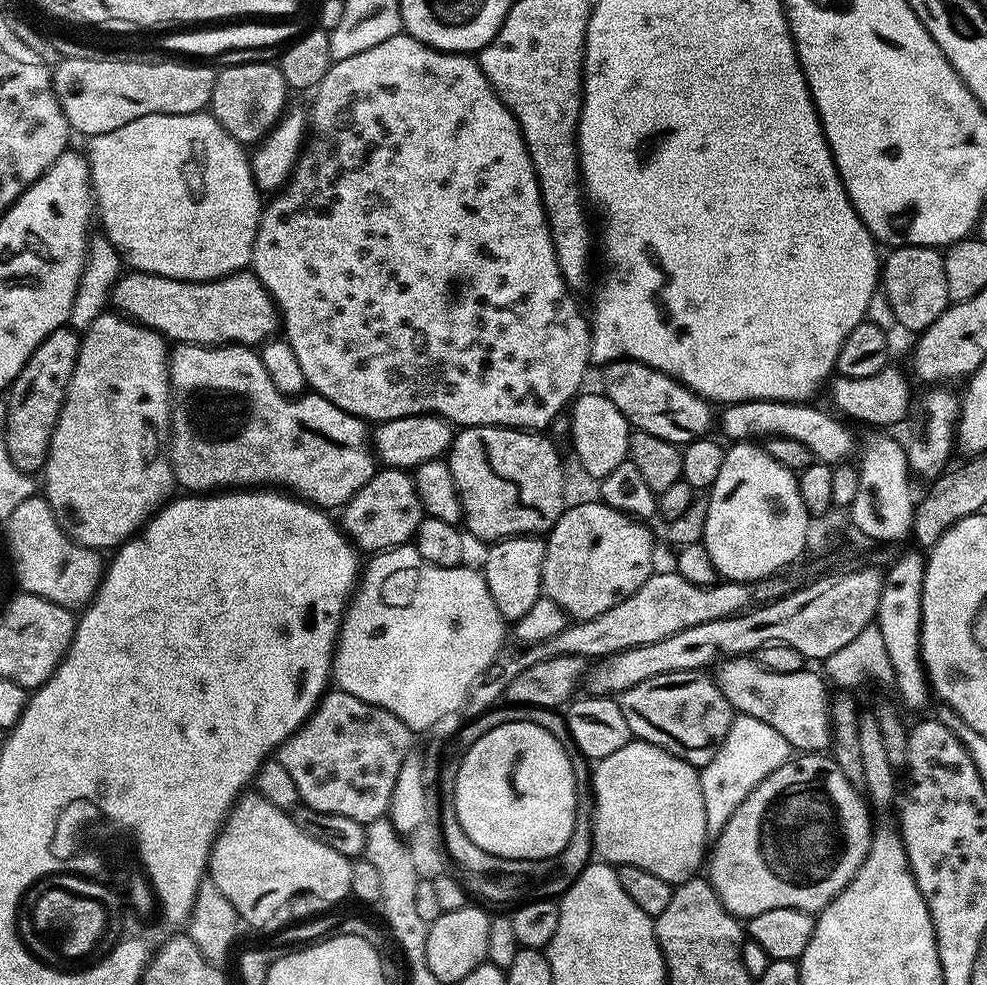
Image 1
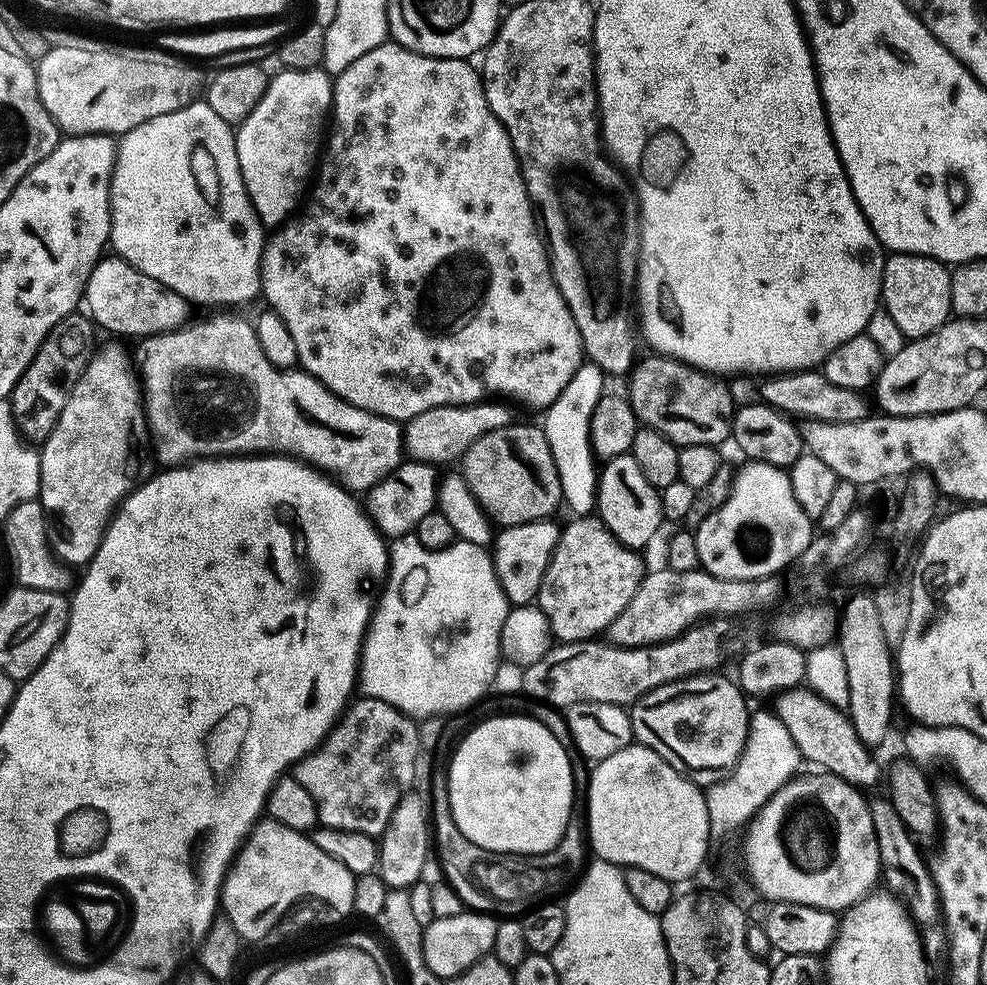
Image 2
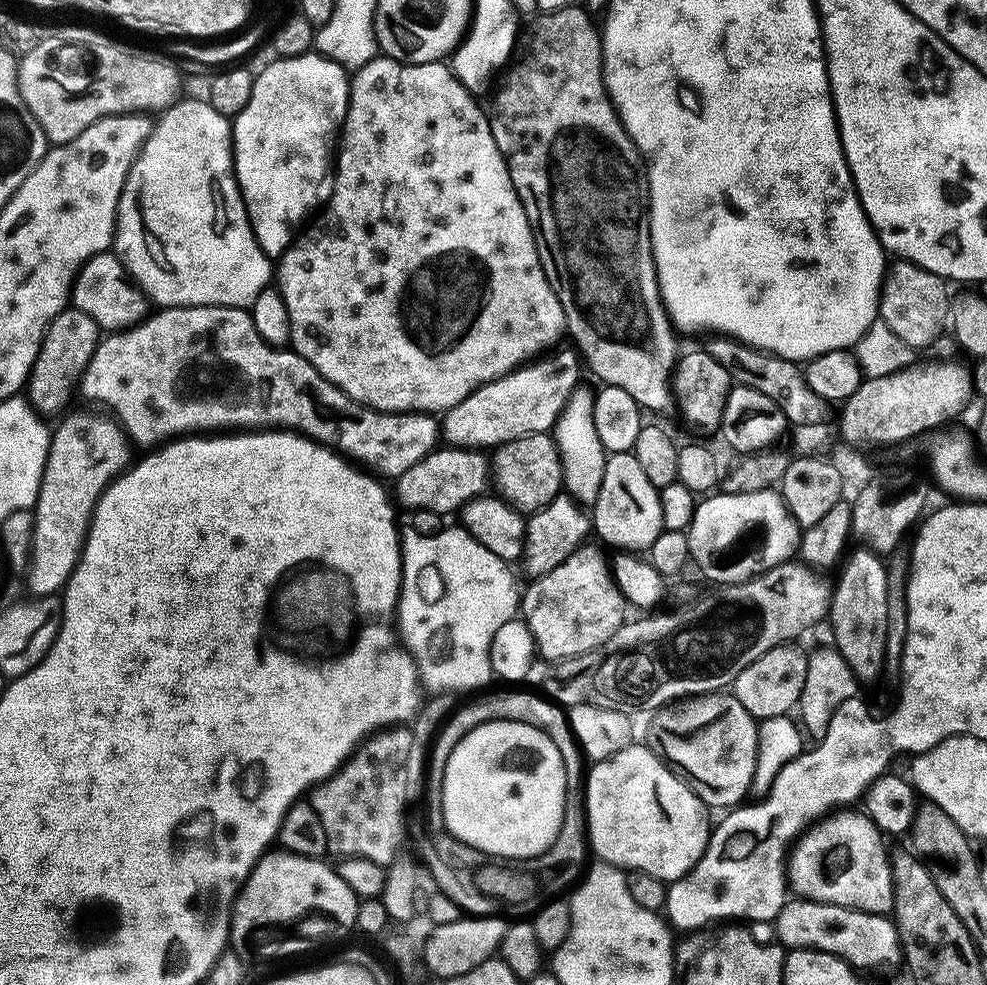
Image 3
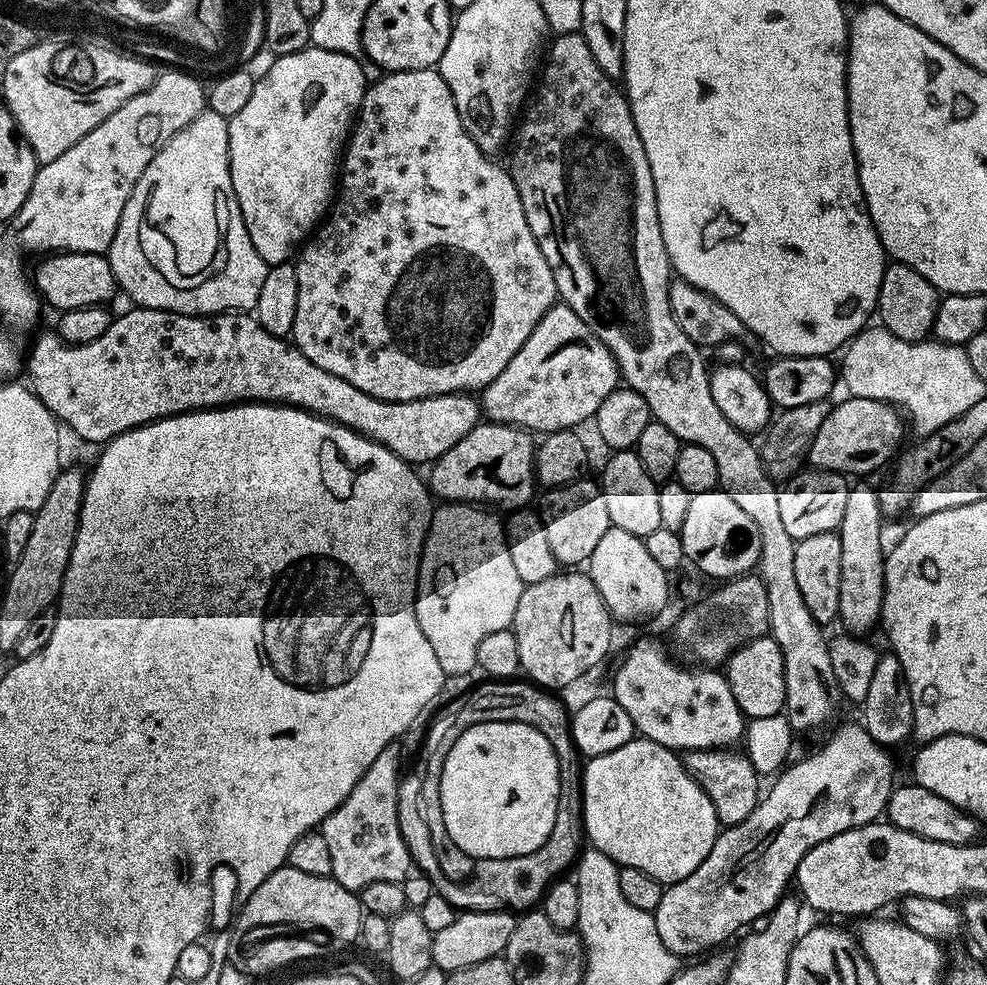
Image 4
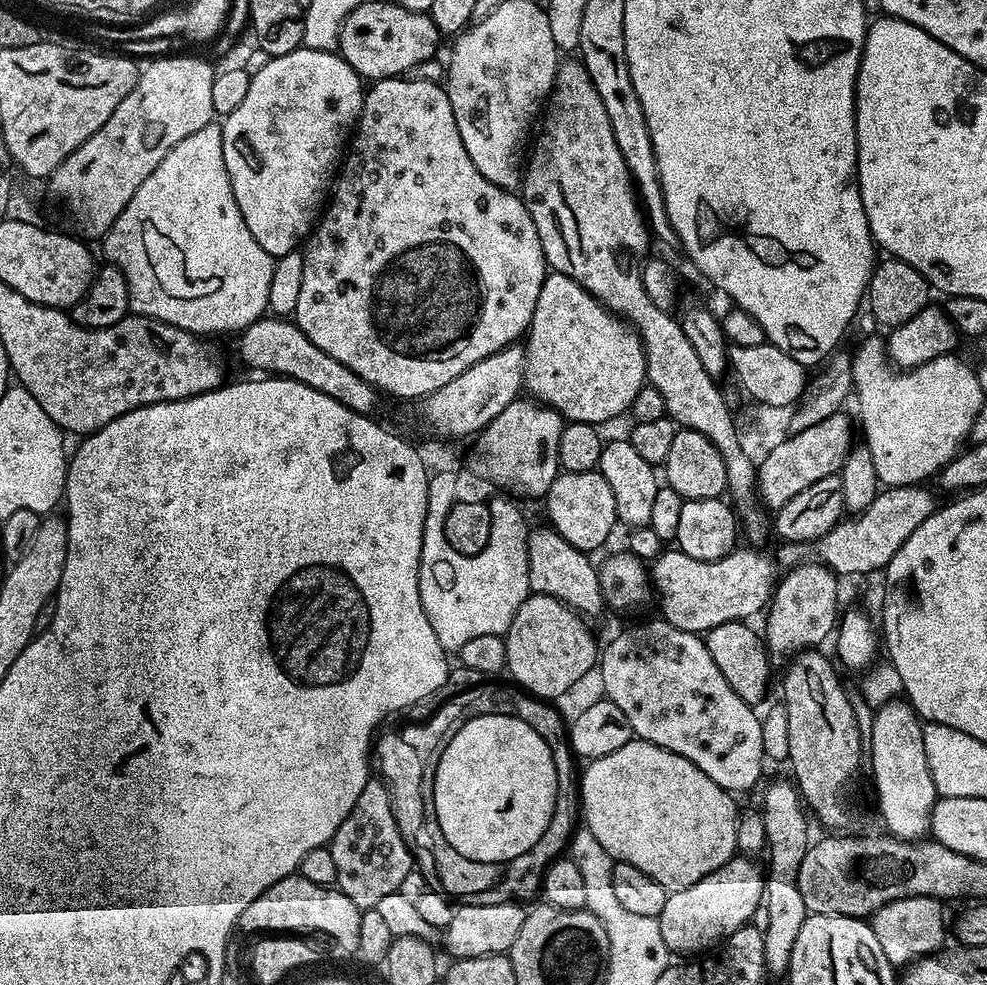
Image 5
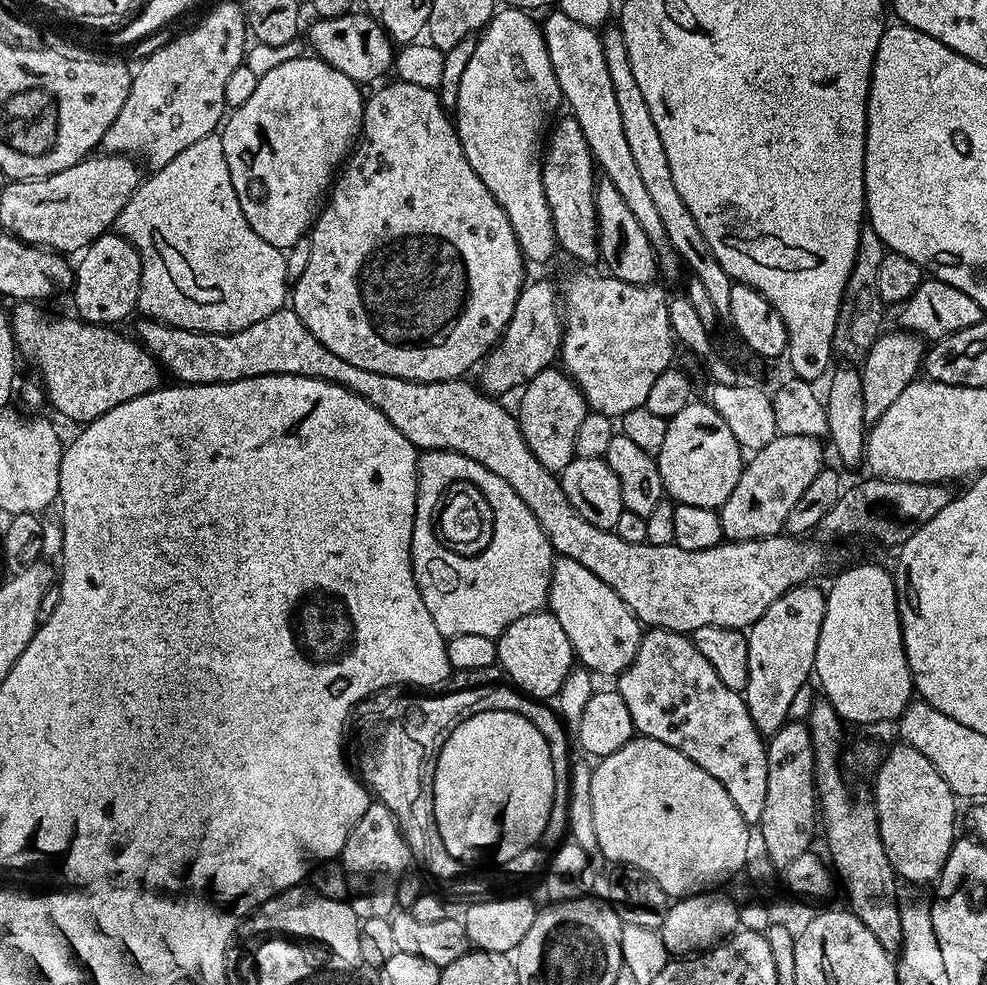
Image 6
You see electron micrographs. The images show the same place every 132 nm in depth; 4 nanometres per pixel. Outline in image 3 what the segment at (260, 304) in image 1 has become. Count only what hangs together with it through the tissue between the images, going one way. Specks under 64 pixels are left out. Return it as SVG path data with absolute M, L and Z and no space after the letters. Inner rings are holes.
M111 251L99 252L82 265L73 283L70 300L75 308L90 314L90 318L94 318L100 329L108 334L139 324L150 308L149 301L130 279L120 257Z

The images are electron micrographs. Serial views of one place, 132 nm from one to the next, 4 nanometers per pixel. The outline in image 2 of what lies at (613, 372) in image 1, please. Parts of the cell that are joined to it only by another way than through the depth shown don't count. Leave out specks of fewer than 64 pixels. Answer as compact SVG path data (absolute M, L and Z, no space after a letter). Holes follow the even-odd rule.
M655 359L649 362L648 368L643 362L637 363L630 374L630 379L632 379L630 403L637 421L647 421L644 419L648 415L657 416L657 420L651 421L650 427L658 430L666 438L670 438L677 446L685 444L723 445L723 440L727 441L732 431L732 417L734 415L732 392L720 381L723 379L716 374L701 372L699 368L693 368L691 364L684 364L680 360Z

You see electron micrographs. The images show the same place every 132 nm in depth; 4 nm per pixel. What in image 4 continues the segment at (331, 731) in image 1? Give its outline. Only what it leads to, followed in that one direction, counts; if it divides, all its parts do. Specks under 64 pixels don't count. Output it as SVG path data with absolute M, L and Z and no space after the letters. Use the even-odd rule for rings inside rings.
M389 746L376 753L374 766L358 778L358 786L350 790L346 802L338 806L323 824L319 831L326 838L330 849L331 877L351 892L360 893L370 882L394 882L399 884L410 876L408 867L412 864L412 856L408 853L408 844L404 841L404 832L400 829L400 752L399 747Z

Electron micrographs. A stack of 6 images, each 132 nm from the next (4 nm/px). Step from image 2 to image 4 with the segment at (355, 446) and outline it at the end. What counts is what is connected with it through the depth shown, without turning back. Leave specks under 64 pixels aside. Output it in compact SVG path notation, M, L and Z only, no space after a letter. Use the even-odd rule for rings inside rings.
M132 306L129 309L129 312L124 312L121 316L117 315L112 321L110 330L106 330L106 334L102 334L102 338L94 338L94 342L67 344L62 337L56 335L55 331L48 330L48 332L42 333L33 342L32 349L29 352L27 349L26 352L26 376L28 372L26 380L32 391L52 411L52 415L65 429L73 428L82 439L89 440L90 443L96 444L95 446L103 445L118 434L128 432L132 428L137 428L143 424L153 424L156 420L161 420L167 416L176 416L180 412L199 412L205 408L223 408L230 404L255 402L257 404L286 404L290 408L302 408L305 412L323 416L324 419L332 420L335 424L344 424L348 428L353 428L360 435L386 446L386 450L398 454L398 458L402 458L410 465L425 464L428 466L442 454L446 454L446 450L450 450L450 446L454 446L454 442L462 442L462 438L466 438L466 434L470 434L470 430L474 430L482 420L482 408L477 397L475 400L475 395L463 392L451 392L445 396L431 396L421 400L379 400L374 398L370 394L358 390L358 386L350 386L350 382L346 382L346 378L338 378L338 374L330 374L330 370L322 370L322 366L314 366L314 362L310 362L310 358L306 358L306 354L302 354L295 343L270 334L256 321L255 315L249 314L247 311L220 312L216 316L187 316L177 312L139 306Z

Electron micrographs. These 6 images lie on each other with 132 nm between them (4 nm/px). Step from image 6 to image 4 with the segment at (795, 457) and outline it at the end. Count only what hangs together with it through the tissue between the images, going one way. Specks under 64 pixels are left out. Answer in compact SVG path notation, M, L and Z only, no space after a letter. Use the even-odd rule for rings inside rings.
M848 396L837 408L835 405L829 411L826 422L822 422L814 442L808 448L807 463L822 472L872 472L897 455L903 427L901 413L893 405L874 398Z

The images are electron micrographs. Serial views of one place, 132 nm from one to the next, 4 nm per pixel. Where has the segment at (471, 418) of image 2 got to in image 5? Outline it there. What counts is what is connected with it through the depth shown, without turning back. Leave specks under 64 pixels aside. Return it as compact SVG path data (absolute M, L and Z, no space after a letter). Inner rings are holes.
M549 271L542 282L538 302L534 306L532 325L526 333L524 348L524 388L533 400L547 404L568 422L586 422L604 426L607 420L631 409L639 391L648 379L648 363L640 333L614 312L598 303L574 278Z

